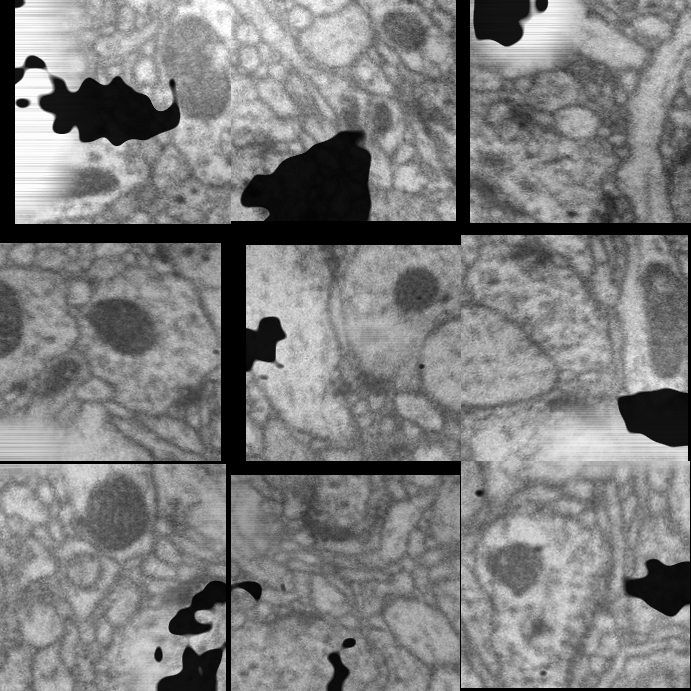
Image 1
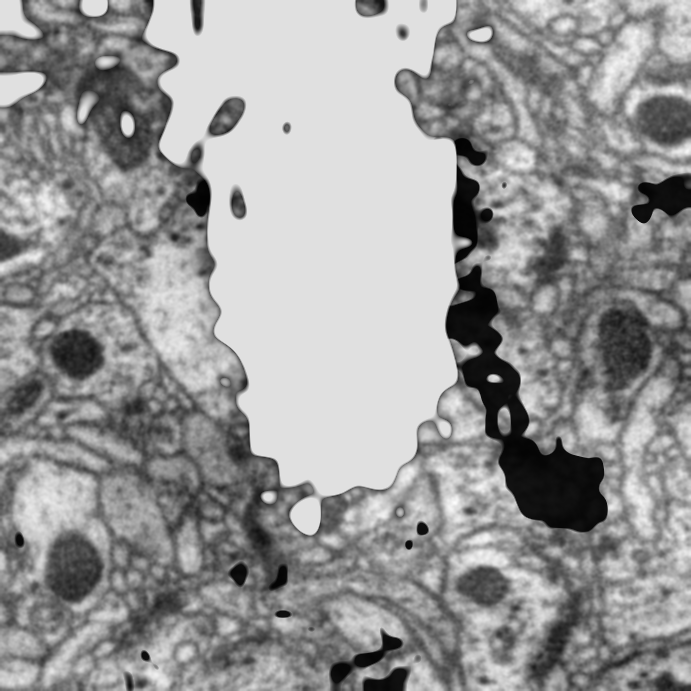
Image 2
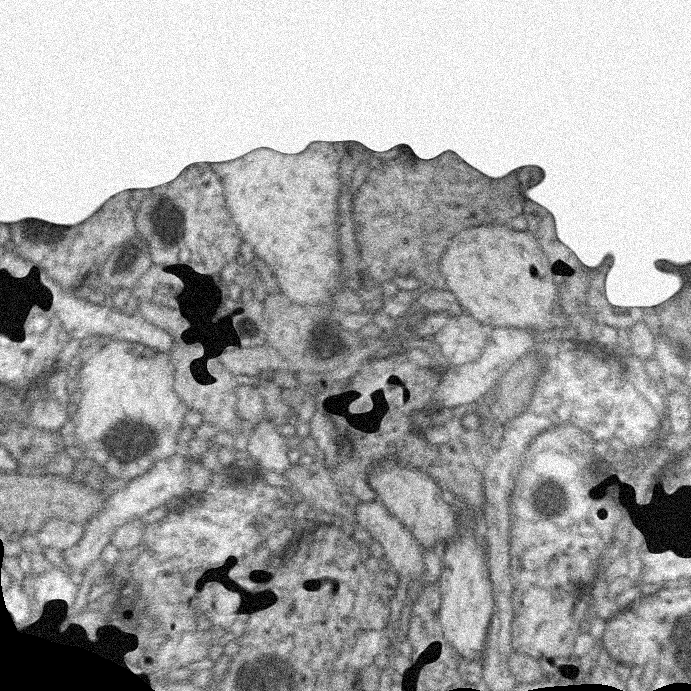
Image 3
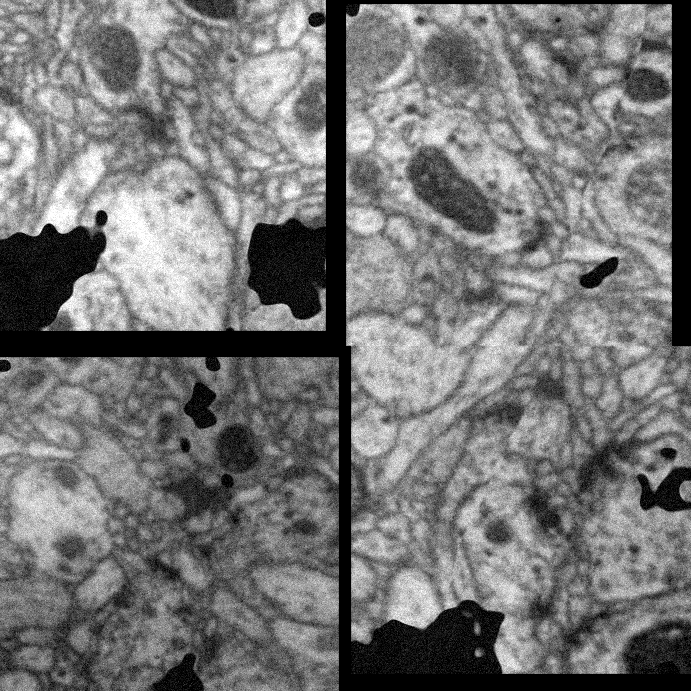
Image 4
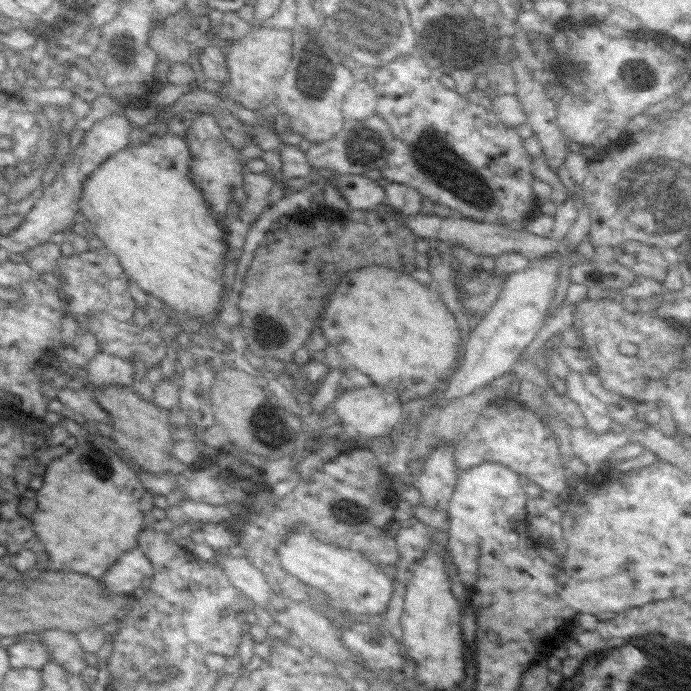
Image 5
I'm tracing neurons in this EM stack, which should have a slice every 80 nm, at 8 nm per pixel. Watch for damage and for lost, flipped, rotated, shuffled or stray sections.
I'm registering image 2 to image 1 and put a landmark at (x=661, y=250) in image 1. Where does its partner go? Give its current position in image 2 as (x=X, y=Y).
(x=624, y=291)

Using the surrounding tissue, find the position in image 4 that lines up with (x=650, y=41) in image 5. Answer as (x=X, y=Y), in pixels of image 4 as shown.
(x=648, y=50)

